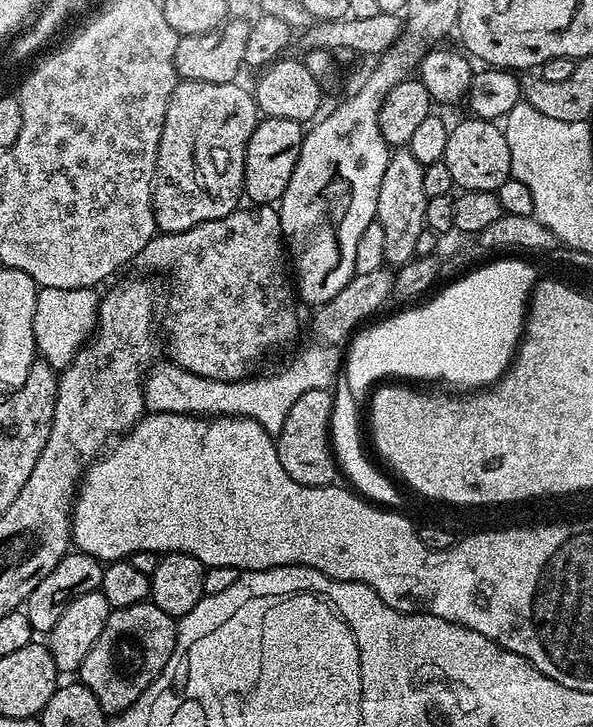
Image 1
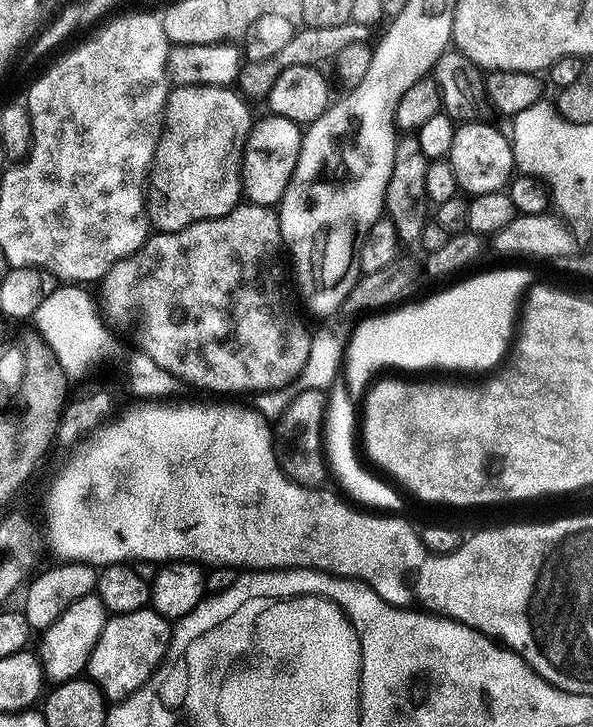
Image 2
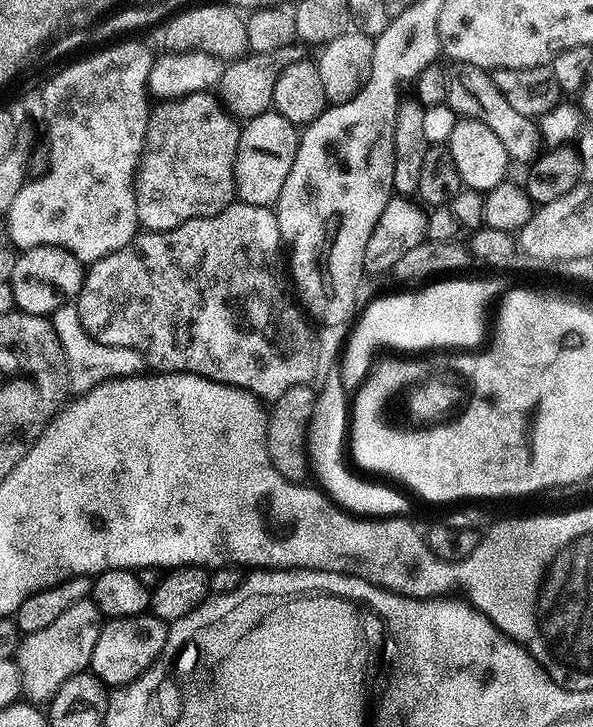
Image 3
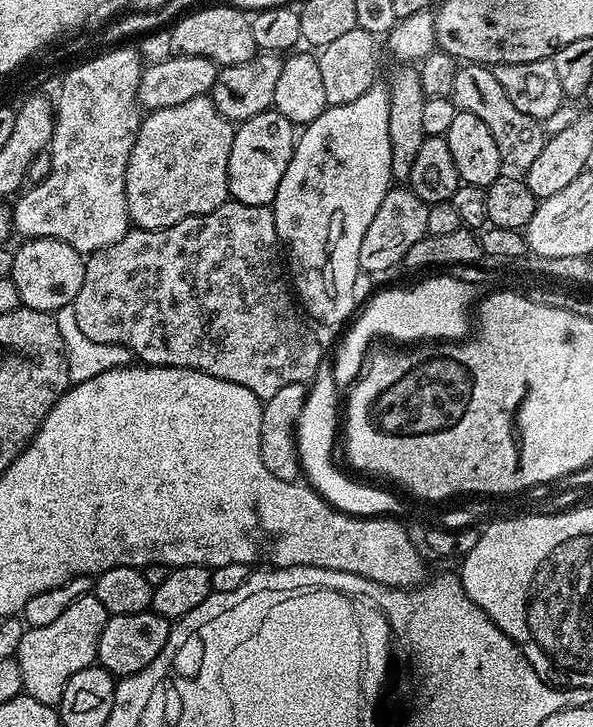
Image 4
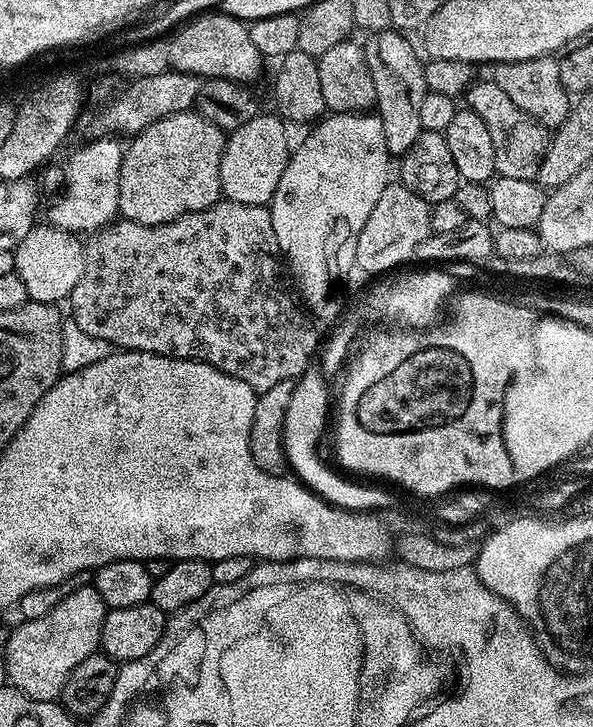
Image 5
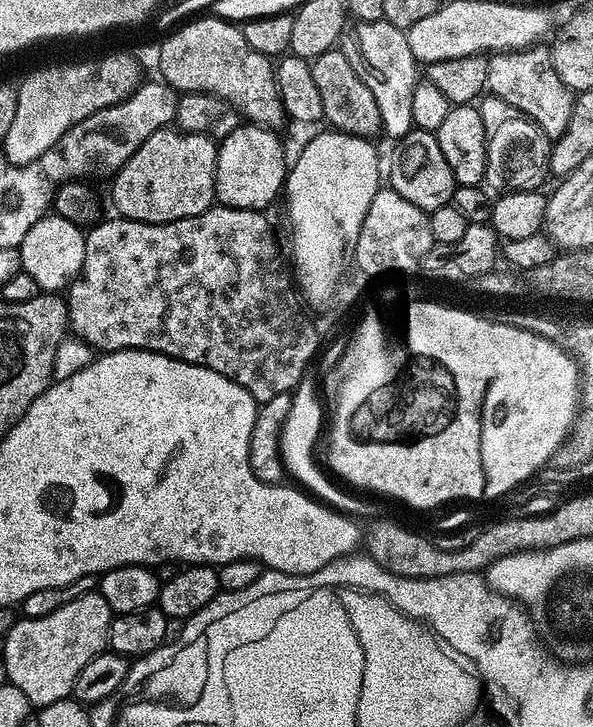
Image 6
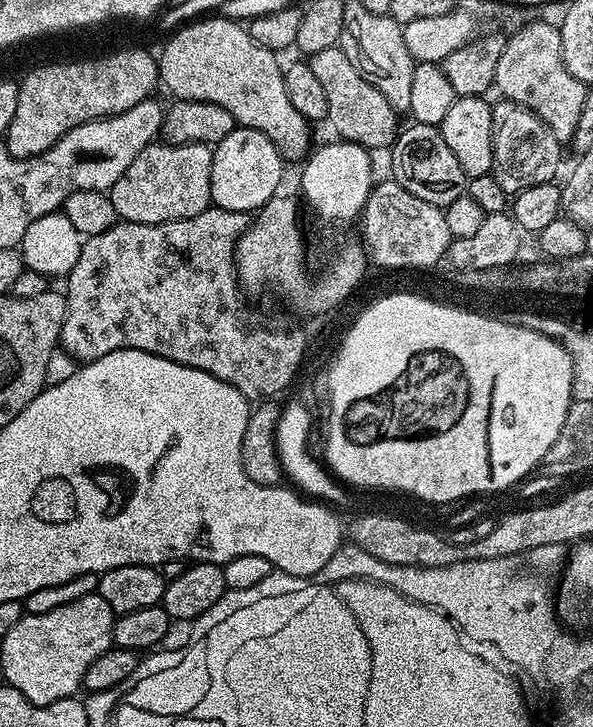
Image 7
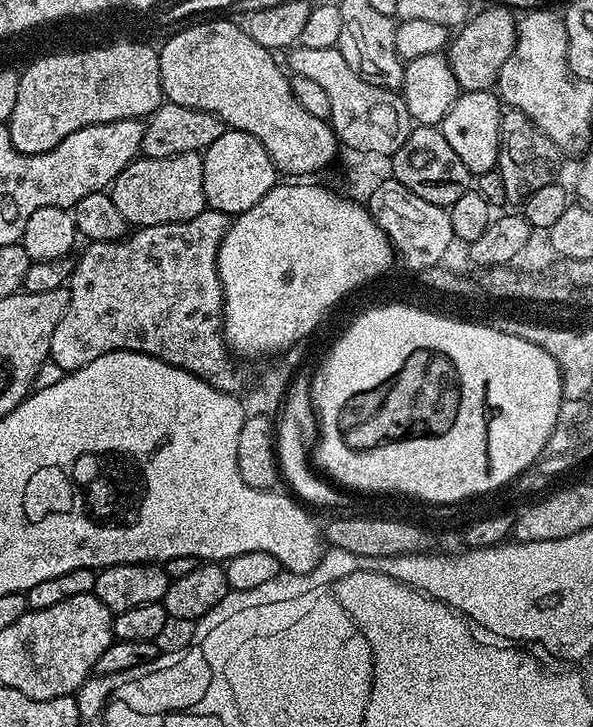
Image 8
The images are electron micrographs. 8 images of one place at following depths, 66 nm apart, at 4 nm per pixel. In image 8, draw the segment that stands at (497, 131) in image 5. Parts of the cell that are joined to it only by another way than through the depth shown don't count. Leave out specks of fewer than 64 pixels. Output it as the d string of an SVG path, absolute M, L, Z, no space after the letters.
M508 110L500 117L500 149L496 159L495 171L498 173L498 188L510 203L523 205L524 201L534 194L534 190L542 190L542 186L553 183L557 179L556 171L560 168L562 153L560 148L550 142L547 134L538 127L530 117L515 110Z

